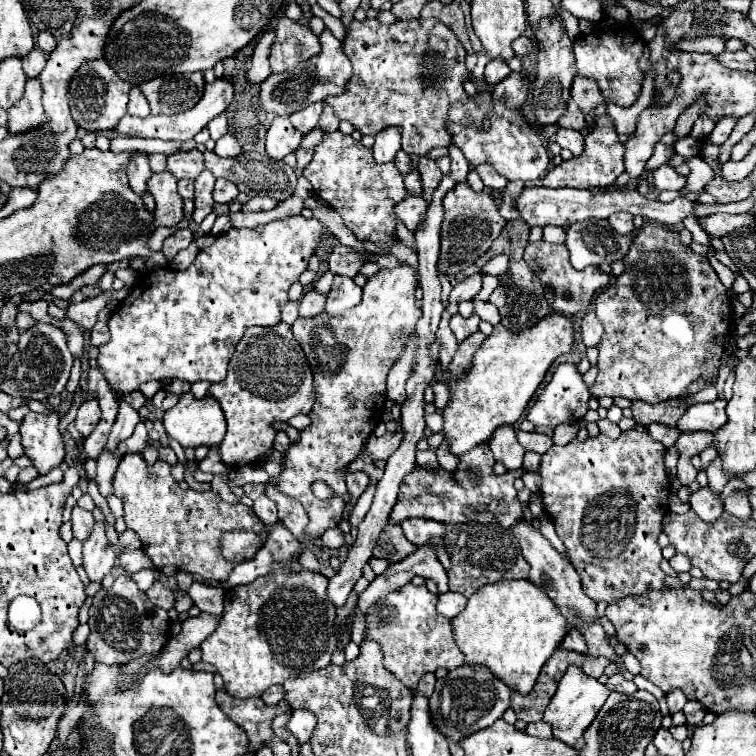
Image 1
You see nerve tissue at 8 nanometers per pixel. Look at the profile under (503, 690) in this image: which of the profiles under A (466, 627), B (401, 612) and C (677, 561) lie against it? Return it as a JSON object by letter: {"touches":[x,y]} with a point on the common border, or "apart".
{"A":{"touches":[492,673]},"B":{"touches":[457,667]},"C":"apart"}

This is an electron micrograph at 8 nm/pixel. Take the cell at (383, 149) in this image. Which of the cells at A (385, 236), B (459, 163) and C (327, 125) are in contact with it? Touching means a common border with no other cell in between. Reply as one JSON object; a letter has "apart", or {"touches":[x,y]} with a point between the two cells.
{"A":{"touches":[378,162]},"B":"apart","C":"apart"}

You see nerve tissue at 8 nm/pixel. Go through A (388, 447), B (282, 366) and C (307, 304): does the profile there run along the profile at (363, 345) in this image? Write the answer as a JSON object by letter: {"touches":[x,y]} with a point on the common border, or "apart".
{"A":{"touches":[364,444]},"B":{"touches":[309,364]},"C":{"touches":[310,317]}}

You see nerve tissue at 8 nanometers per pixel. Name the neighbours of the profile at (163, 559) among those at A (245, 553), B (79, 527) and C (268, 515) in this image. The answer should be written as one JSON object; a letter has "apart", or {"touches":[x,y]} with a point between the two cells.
{"A":{"touches":[236,530]},"B":"apart","C":{"touches":[258,516]}}

